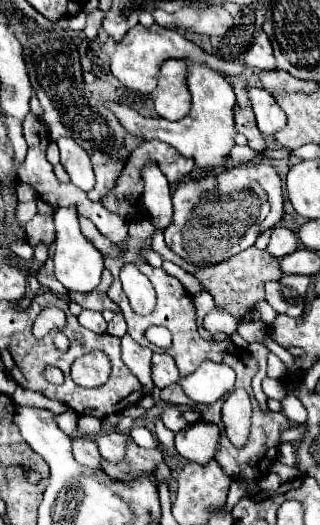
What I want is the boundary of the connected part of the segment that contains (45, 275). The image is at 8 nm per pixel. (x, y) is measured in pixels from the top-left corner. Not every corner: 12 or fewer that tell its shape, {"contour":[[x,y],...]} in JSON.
{"contour":[[47,262],[35,272],[41,286],[55,294],[67,290],[53,276],[53,262]]}

